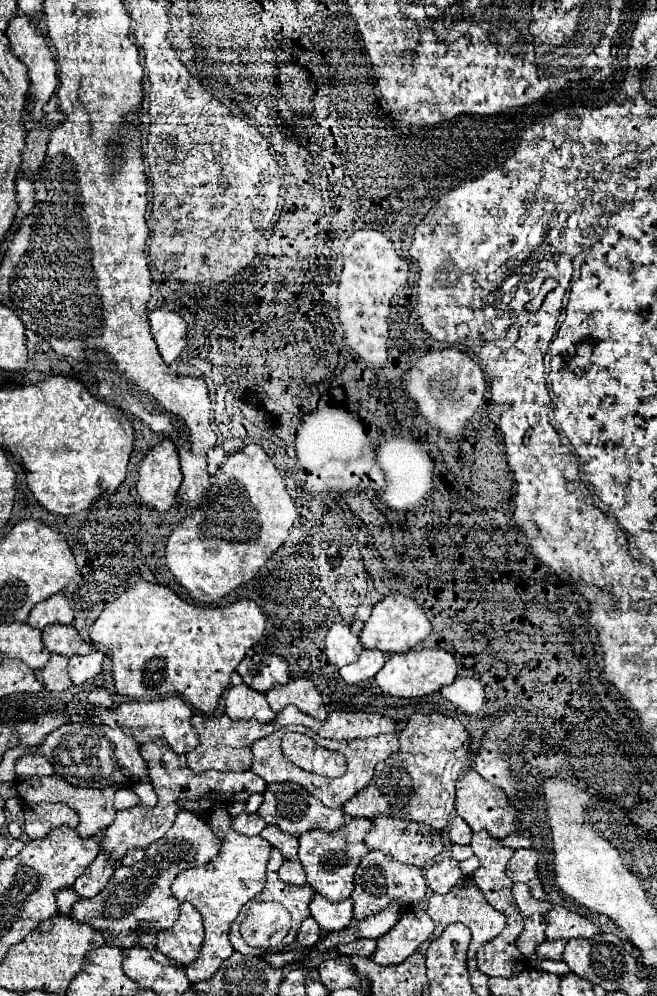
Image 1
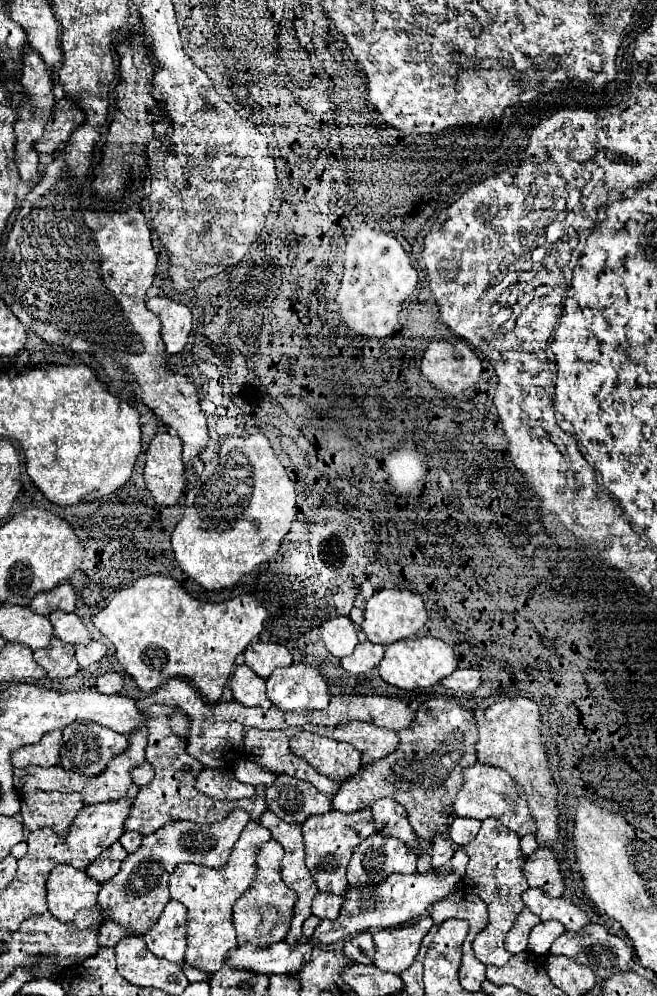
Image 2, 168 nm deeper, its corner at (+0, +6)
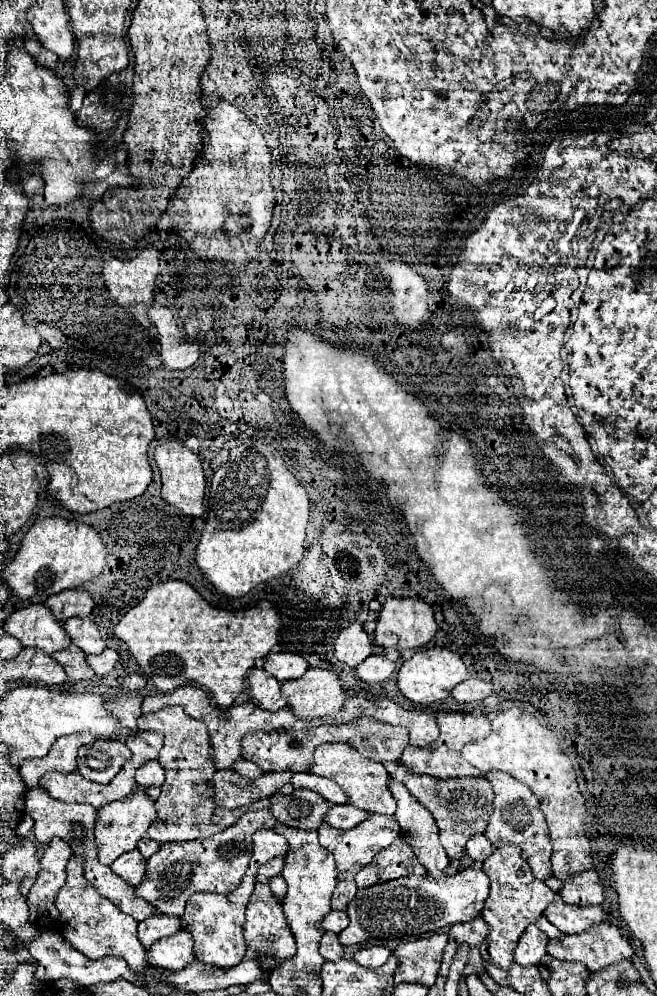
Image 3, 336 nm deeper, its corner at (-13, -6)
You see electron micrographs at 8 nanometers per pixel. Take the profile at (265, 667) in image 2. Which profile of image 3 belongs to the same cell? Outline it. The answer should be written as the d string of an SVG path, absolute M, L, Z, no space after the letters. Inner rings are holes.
M270 652L264 658L264 670L280 682L286 682L300 678L308 670L308 664L300 654L294 652Z

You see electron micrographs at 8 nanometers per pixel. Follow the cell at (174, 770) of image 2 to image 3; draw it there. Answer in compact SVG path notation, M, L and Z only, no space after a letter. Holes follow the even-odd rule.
M166 706L154 714L142 714L138 718L140 730L158 730L164 738L164 748L160 750L158 762L166 772L166 780L162 784L162 794L156 800L156 820L152 822L148 836L160 844L164 842L182 842L182 840L198 840L210 838L232 826L244 812L270 808L270 800L256 800L248 806L236 810L224 810L214 804L214 774L216 766L210 758L210 736L204 722L190 718L180 706Z

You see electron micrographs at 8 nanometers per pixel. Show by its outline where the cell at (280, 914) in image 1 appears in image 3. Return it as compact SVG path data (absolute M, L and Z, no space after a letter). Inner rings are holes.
M272 858L266 864L262 864L256 874L256 888L246 906L246 922L244 922L246 954L244 954L244 960L252 960L252 958L260 958L260 956L274 956L274 958L286 960L286 958L292 958L292 954L296 954L296 944L294 944L292 932L288 930L282 904L270 892L270 878L276 876L276 872L280 872L282 868L284 868L284 860Z

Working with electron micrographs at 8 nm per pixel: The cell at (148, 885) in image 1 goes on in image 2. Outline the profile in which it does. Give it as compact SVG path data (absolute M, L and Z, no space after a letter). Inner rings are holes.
M235 810L215 824L195 824L187 820L177 820L145 836L141 848L135 854L129 854L123 860L117 876L105 882L99 890L97 902L103 920L117 922L133 936L145 936L147 930L151 930L151 926L155 924L155 920L161 916L165 904L171 900L167 882L173 868L181 862L203 864L209 868L223 866L223 862L227 862L227 854L231 852L247 822L249 814L245 810Z

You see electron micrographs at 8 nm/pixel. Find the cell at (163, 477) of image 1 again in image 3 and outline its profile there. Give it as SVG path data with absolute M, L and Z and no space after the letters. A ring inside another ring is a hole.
M170 440L170 442L156 446L154 460L162 474L162 498L168 500L178 510L182 510L186 516L202 516L202 512L204 512L202 500L204 500L206 480L204 480L204 472L202 472L198 454L188 450L180 440Z

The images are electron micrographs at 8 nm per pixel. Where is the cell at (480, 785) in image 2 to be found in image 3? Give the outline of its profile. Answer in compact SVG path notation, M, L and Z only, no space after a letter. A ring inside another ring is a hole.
M488 772L486 778L492 782L494 788L494 814L490 816L488 828L486 828L486 838L492 844L514 844L522 850L522 858L528 862L528 866L532 868L532 874L538 880L546 880L552 874L552 864L550 864L550 856L552 856L552 842L548 838L548 828L546 828L546 820L544 814L538 806L538 798L530 794L530 790L520 784L516 778L512 778L506 772Z

